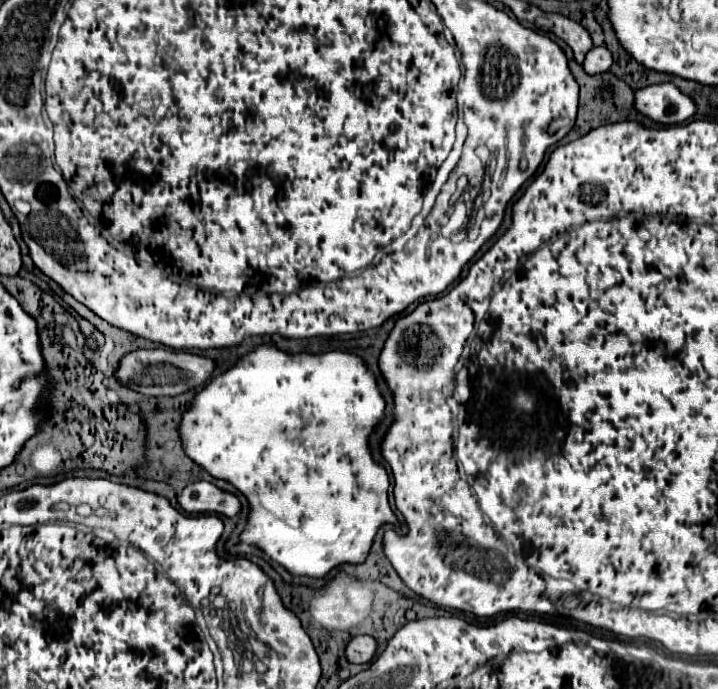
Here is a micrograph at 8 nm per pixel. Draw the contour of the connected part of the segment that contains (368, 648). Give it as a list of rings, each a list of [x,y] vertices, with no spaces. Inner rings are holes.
[[[355,636],[345,648],[345,658],[347,662],[353,662],[353,664],[367,664],[375,656],[375,650],[377,650],[375,638]]]

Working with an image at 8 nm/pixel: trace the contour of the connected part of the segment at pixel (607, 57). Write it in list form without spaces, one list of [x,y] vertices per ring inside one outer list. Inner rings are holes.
[[[593,48],[587,56],[585,56],[585,62],[583,62],[583,70],[587,74],[601,74],[601,72],[607,72],[609,66],[611,66],[613,58],[611,58],[611,52],[607,48]]]

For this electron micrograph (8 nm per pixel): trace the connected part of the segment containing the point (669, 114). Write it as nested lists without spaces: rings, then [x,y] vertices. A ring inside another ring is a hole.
[[[671,82],[653,84],[635,92],[633,108],[655,124],[681,124],[695,114],[691,98],[685,98]]]

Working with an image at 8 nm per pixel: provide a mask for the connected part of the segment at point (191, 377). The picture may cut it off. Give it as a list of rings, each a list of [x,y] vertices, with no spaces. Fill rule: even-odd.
[[[165,348],[157,350],[133,350],[125,354],[115,370],[115,378],[121,386],[135,390],[143,396],[177,396],[191,388],[201,388],[213,374],[215,364],[209,358],[189,354],[189,352],[173,352]]]

